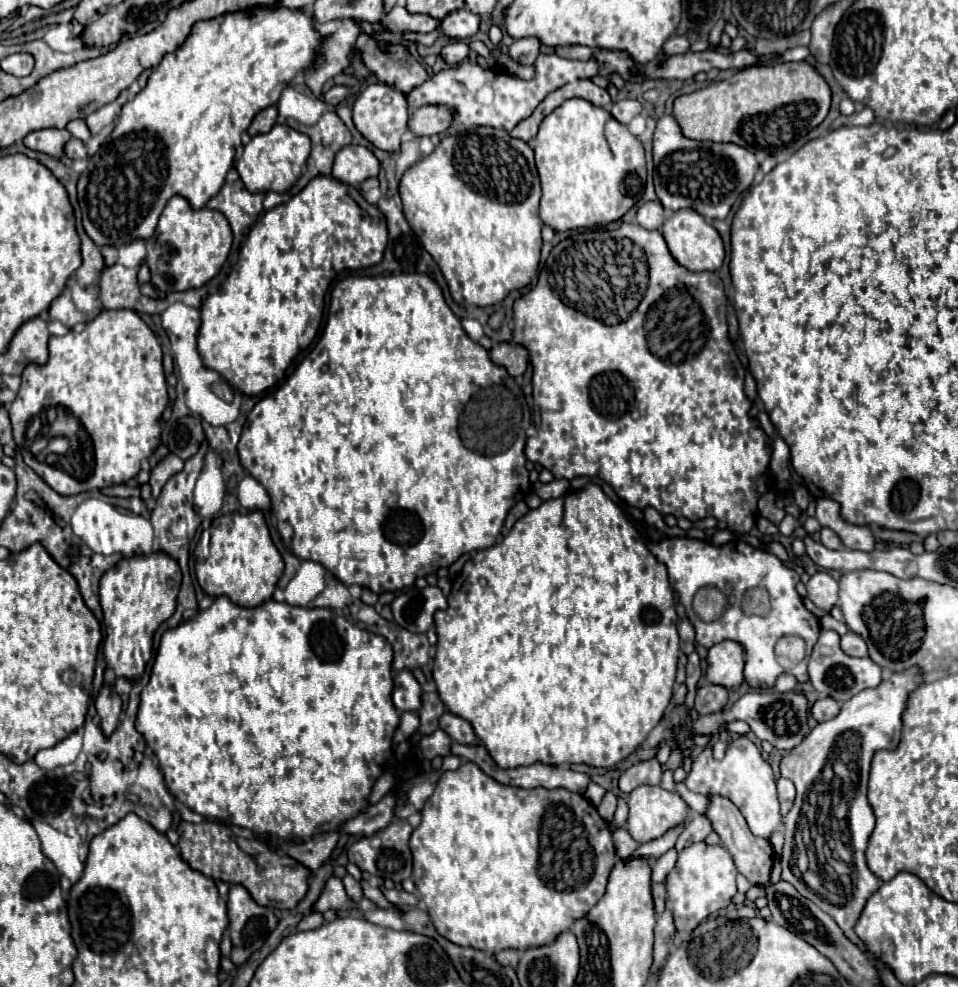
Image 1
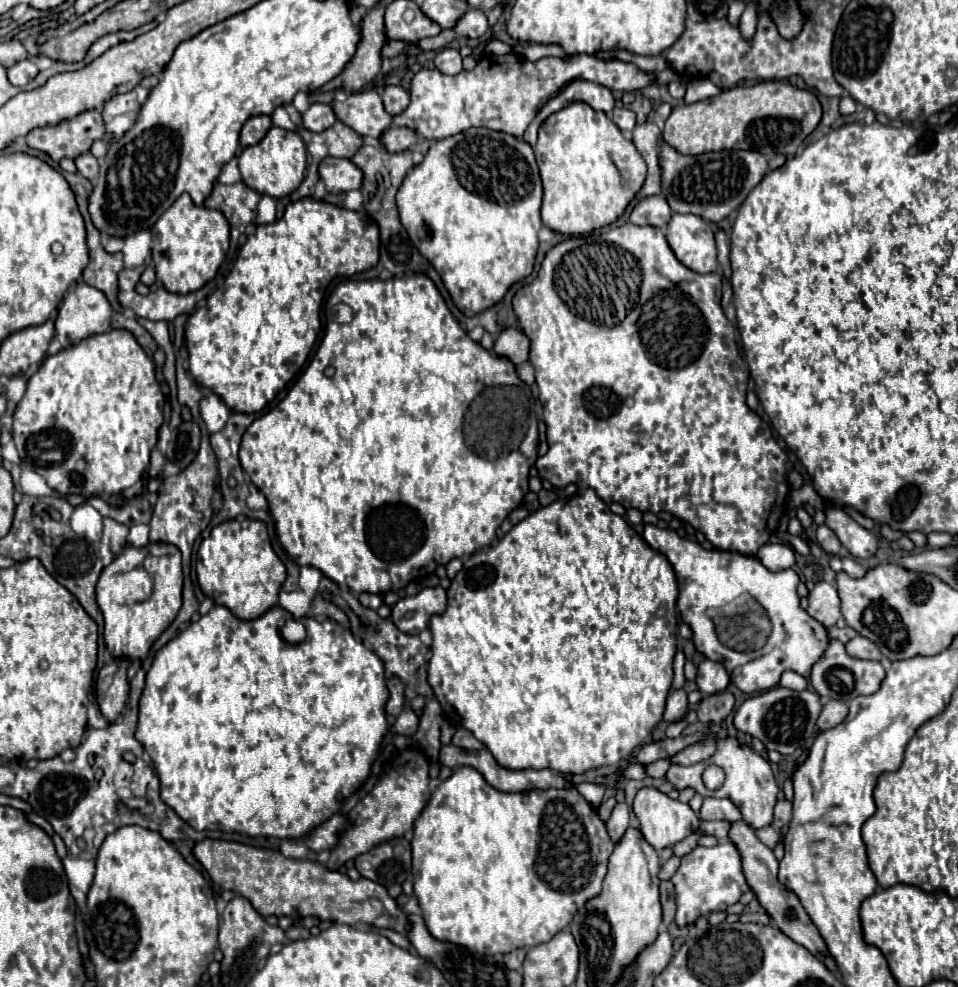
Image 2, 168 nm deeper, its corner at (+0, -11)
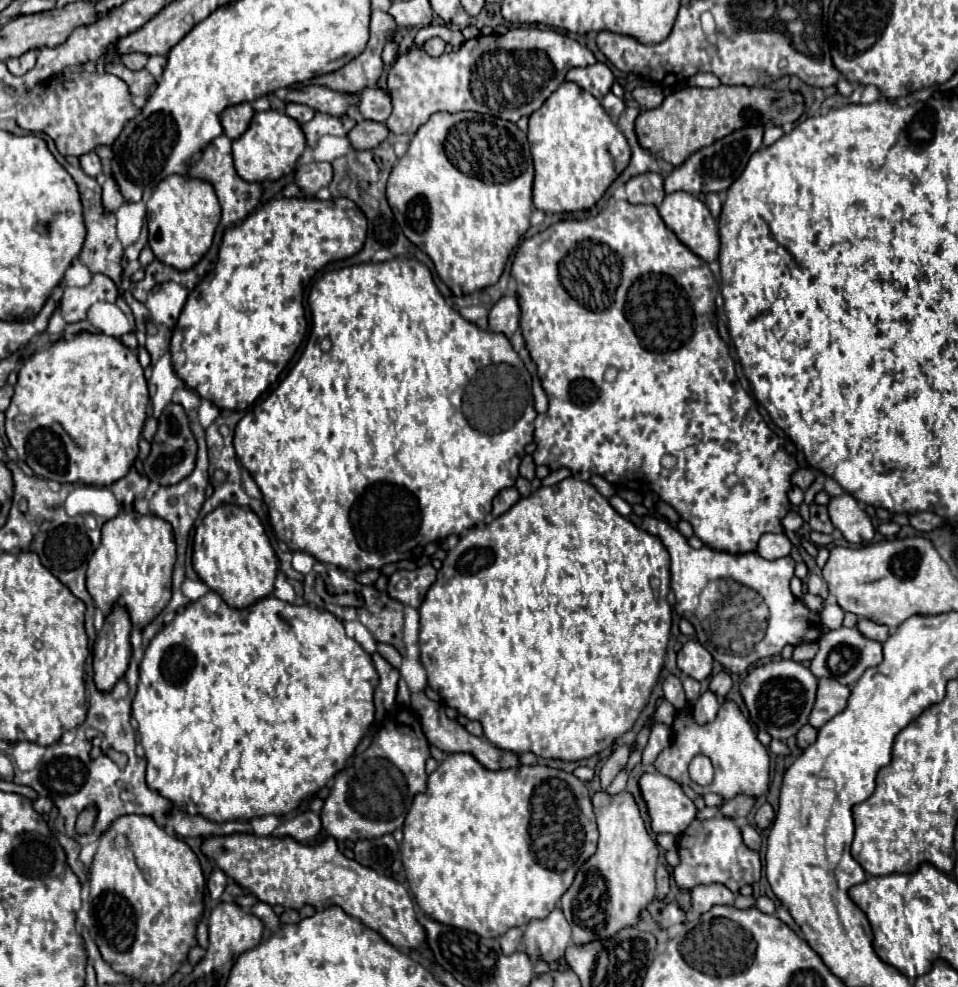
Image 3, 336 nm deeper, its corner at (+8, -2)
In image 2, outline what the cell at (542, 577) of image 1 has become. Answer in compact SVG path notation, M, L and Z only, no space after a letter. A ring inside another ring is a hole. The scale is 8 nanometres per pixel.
M583 490L567 500L557 500L547 508L537 510L533 518L535 526L529 526L527 516L495 546L475 552L465 560L463 570L453 578L451 588L447 590L447 610L441 616L433 616L429 624L433 644L427 680L433 692L437 692L437 702L441 704L445 718L453 726L467 728L489 748L493 758L497 758L497 764L509 770L549 768L561 774L583 774L601 766L615 766L621 760L631 758L631 752L645 742L665 712L665 700L673 682L673 656L677 650L675 572L663 554L651 550L621 516L613 514L609 506L597 498L595 490ZM659 608L665 608L665 616L657 614Z

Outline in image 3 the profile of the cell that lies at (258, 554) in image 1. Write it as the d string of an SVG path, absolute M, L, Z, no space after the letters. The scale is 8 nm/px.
M227 503L213 509L203 519L203 525L203 543L193 551L193 567L199 579L235 609L251 607L253 601L271 595L277 577L277 557L259 517L251 509Z

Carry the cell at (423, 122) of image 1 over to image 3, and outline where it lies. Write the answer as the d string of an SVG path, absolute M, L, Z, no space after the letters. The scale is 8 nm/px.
M359 121L349 133L347 139L353 145L353 149L357 151L365 151L365 149L373 149L377 147L381 141L387 139L387 127L383 123L377 121Z

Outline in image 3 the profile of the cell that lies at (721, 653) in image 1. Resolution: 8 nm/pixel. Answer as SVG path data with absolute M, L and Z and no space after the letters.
M687 641L681 651L677 653L677 665L679 669L697 679L697 681L703 681L711 675L711 667L713 667L713 657L711 653L697 641Z

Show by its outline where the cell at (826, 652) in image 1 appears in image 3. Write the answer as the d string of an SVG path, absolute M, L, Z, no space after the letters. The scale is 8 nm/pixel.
M839 627L835 631L829 631L825 635L821 635L819 639L819 651L813 657L809 669L811 673L821 679L821 677L831 677L837 679L843 685L855 685L859 681L859 677L865 673L865 669L875 667L883 661L883 647L879 641L867 639L865 635L861 635L861 631L857 627L849 629L849 627Z

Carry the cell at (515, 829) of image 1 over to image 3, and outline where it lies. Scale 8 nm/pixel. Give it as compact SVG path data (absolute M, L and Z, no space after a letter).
M451 753L447 759L429 775L427 791L419 793L413 799L413 805L405 817L403 825L403 843L401 843L401 857L403 857L403 867L407 873L407 883L415 895L417 905L435 921L473 931L481 937L501 937L507 929L511 927L521 927L527 925L531 919L545 919L561 895L569 889L573 883L573 877L577 869L589 859L597 849L597 823L595 823L595 813L591 807L591 797L587 793L587 787L581 779L577 779L573 773L561 771L561 769L551 769L543 765L521 765L517 769L499 769L499 771L489 771L485 769L473 755L469 753Z

